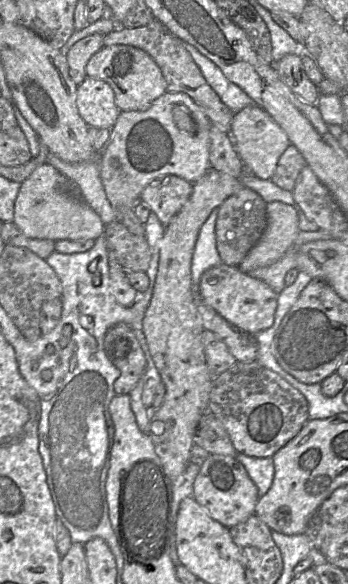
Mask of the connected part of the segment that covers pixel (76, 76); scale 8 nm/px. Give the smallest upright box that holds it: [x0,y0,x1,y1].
[66,34,104,86]

